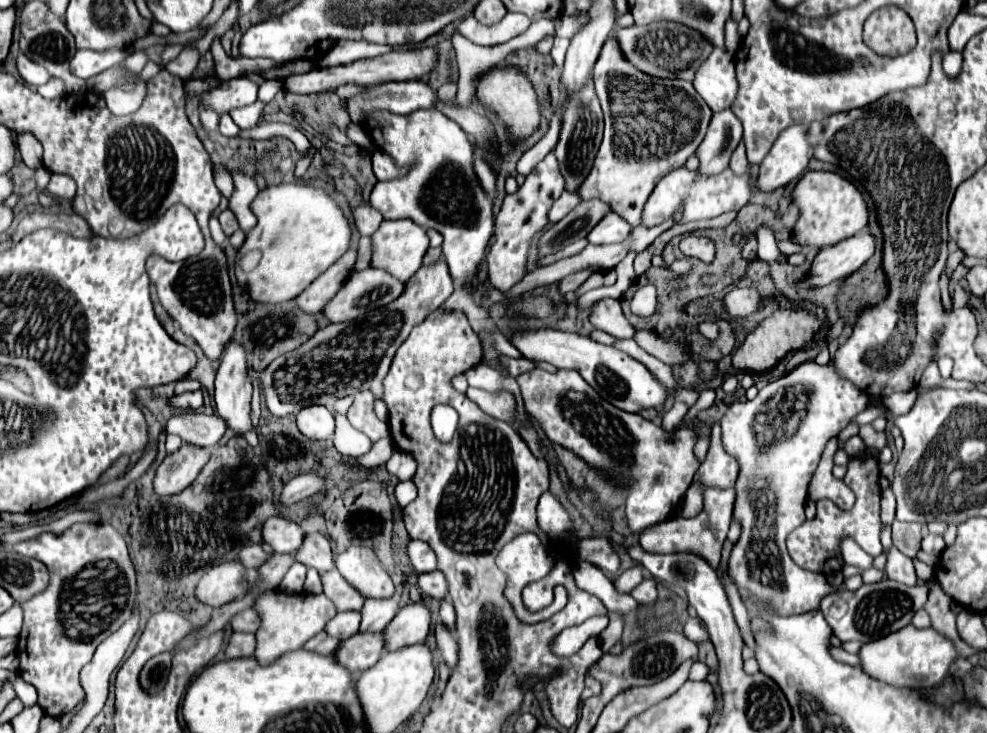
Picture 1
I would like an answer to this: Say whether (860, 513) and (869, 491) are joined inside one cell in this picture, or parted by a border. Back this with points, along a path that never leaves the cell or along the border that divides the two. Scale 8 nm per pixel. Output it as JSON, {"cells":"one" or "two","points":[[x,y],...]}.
{"cells":"one","points":[[868,503]]}

